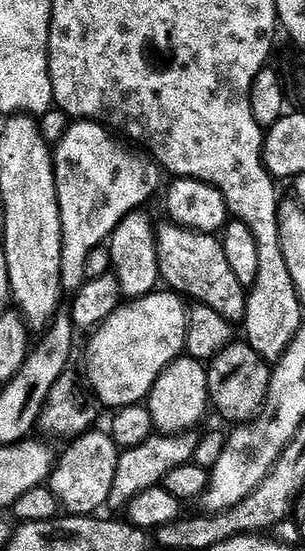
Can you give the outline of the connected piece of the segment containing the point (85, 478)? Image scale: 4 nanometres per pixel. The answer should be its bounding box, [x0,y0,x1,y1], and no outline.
[48,430,120,516]

